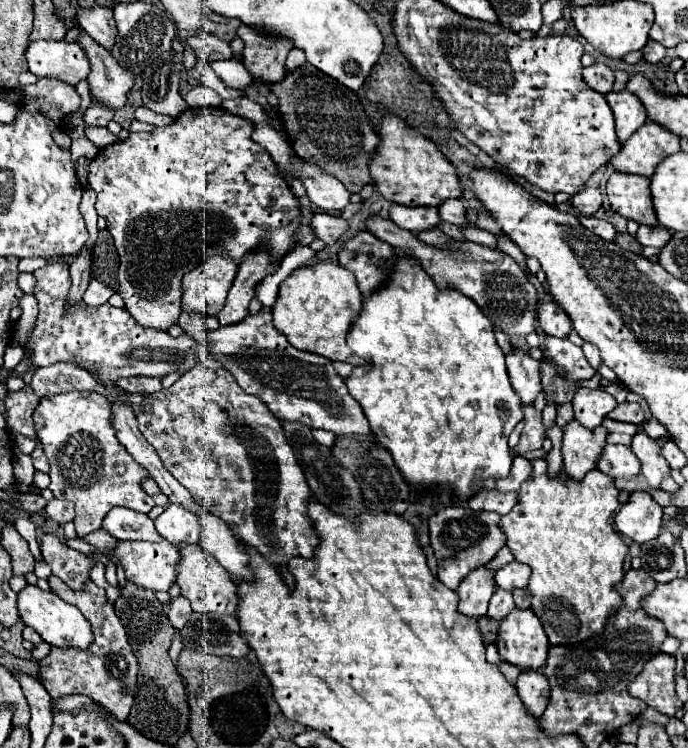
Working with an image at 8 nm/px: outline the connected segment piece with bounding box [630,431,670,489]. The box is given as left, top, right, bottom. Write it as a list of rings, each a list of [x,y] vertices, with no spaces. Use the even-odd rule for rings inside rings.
[[[638,431],[634,435],[634,439],[632,439],[630,449],[640,459],[640,463],[642,463],[642,475],[646,477],[648,485],[652,489],[658,489],[660,483],[662,483],[662,479],[670,473],[668,461],[662,457],[660,445],[654,439],[650,439],[644,431]]]

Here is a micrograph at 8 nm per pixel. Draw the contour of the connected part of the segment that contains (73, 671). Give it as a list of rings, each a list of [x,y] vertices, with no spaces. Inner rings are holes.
[[[54,575],[48,577],[48,583],[54,589],[54,593],[58,593],[62,599],[66,599],[70,605],[78,607],[84,613],[84,617],[92,625],[94,641],[86,649],[52,647],[48,657],[38,663],[42,685],[46,685],[50,697],[60,697],[60,695],[70,695],[70,693],[90,695],[90,699],[98,701],[116,719],[126,721],[130,707],[134,703],[138,661],[136,661],[132,647],[128,643],[126,629],[124,629],[120,617],[114,611],[114,603],[110,603],[108,597],[106,597],[106,591],[102,587],[96,587],[92,581],[88,581],[84,591],[70,591]]]

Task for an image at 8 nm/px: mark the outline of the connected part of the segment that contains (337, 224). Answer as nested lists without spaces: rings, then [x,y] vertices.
[[[316,213],[312,217],[312,227],[316,231],[316,237],[320,237],[326,245],[334,245],[350,229],[350,223],[330,213]]]

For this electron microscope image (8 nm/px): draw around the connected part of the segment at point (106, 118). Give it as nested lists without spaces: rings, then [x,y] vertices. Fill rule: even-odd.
[[[92,101],[84,113],[84,123],[106,127],[112,121],[112,117],[114,117],[114,109],[110,105],[100,105],[98,101]]]

